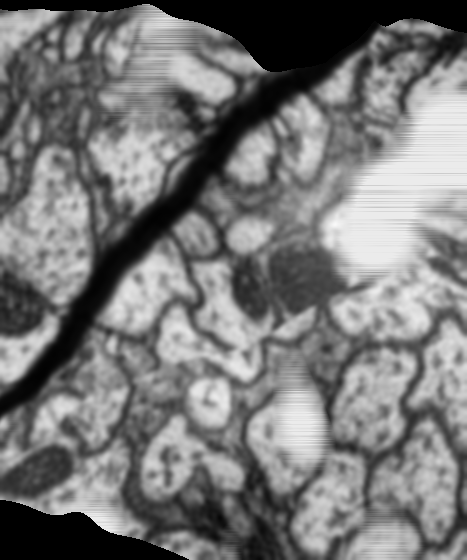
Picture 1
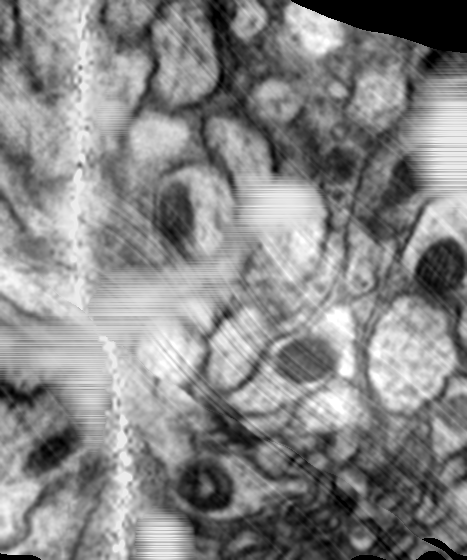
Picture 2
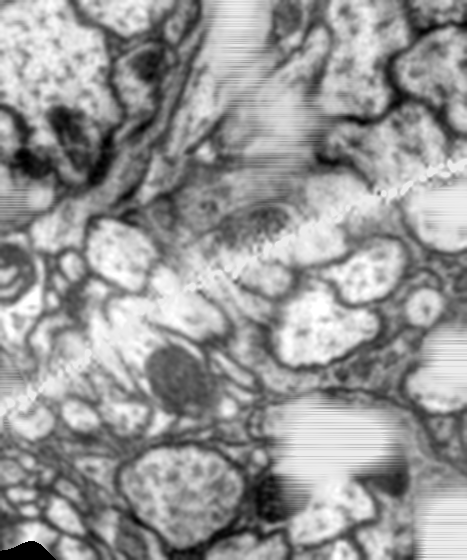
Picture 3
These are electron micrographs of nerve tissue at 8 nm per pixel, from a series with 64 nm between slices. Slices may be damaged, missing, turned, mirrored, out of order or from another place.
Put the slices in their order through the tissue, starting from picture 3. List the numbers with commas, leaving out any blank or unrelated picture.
3, 2, 1

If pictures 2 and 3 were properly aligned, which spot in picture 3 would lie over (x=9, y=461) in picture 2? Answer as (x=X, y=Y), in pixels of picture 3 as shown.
(x=51, y=77)

